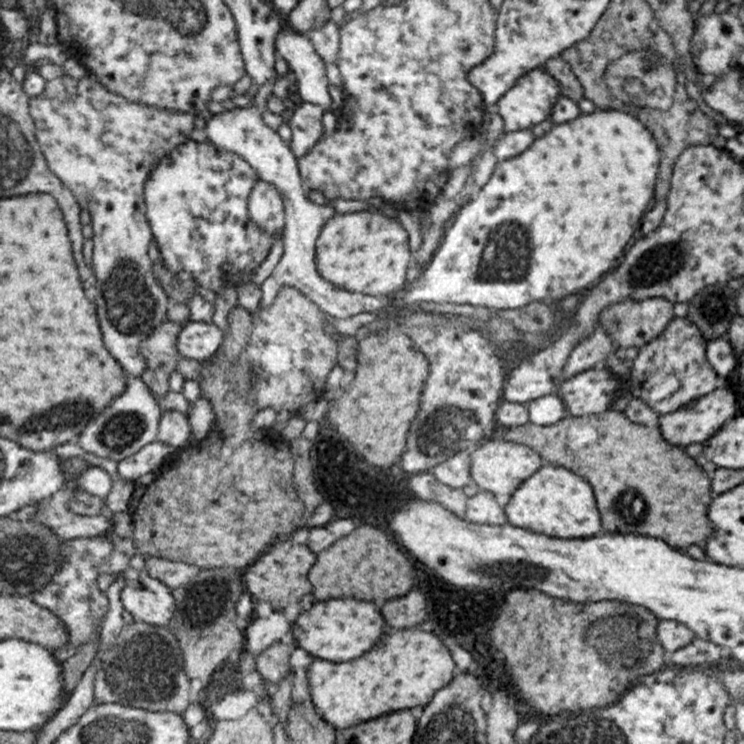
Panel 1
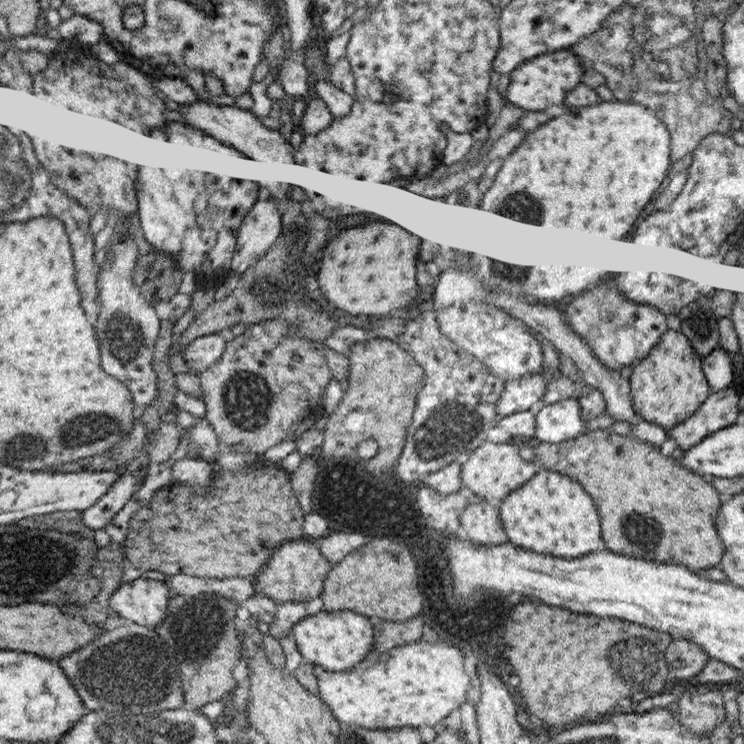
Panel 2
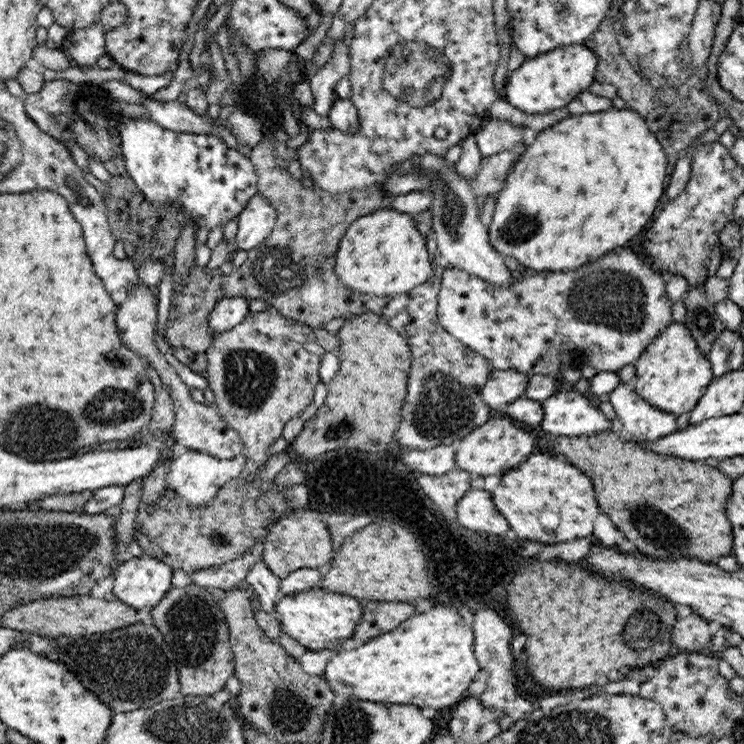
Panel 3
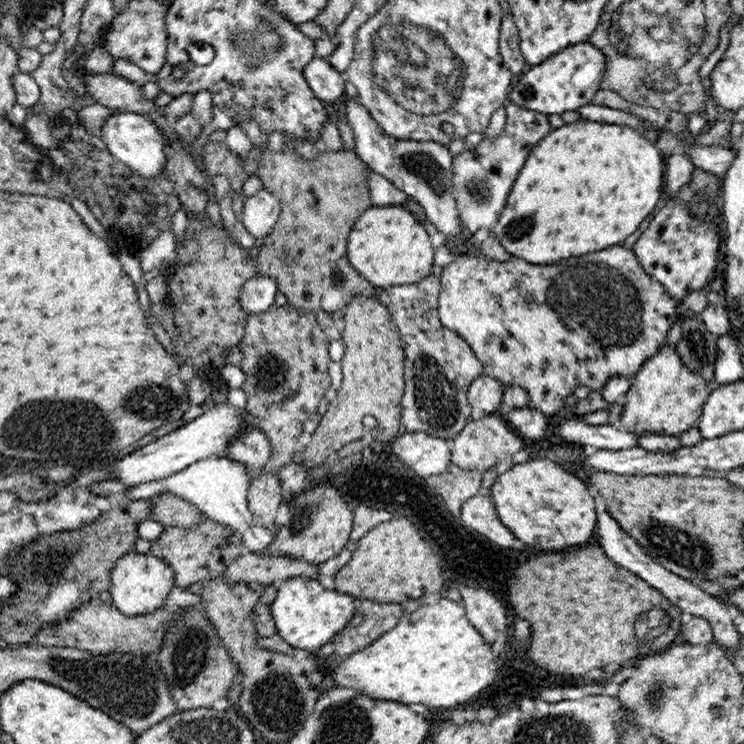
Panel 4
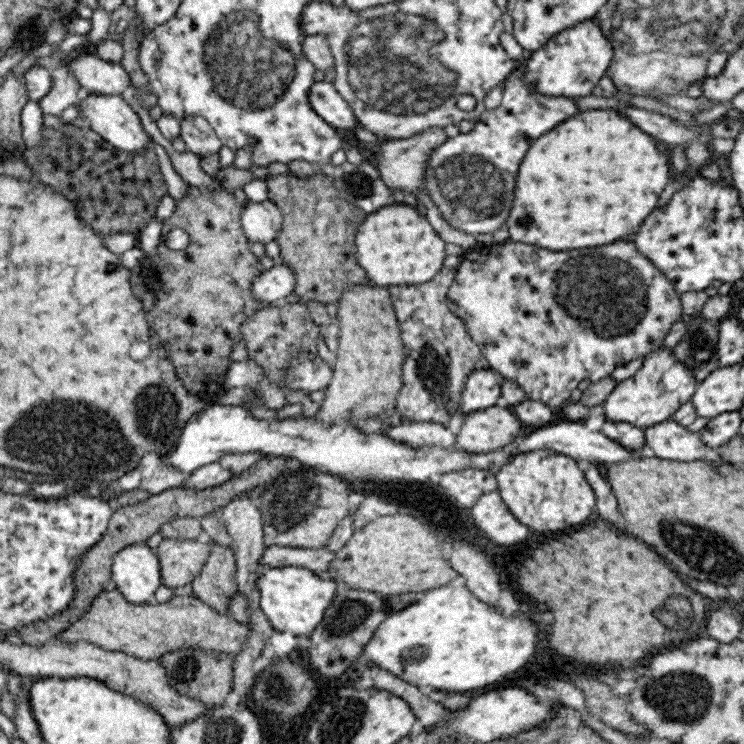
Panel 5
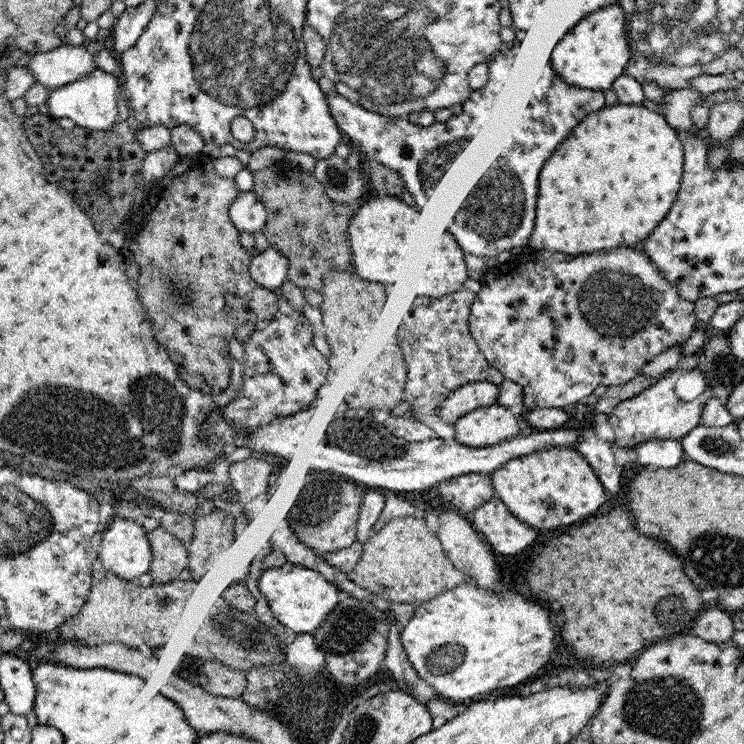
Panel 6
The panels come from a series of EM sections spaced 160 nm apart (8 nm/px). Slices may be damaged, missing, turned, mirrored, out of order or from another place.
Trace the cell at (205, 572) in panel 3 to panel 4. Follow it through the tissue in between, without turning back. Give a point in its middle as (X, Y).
(247, 567)

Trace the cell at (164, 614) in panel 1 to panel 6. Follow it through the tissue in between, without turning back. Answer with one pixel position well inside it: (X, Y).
(124, 549)

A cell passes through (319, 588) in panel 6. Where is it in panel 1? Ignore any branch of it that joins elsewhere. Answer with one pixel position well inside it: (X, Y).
(341, 630)

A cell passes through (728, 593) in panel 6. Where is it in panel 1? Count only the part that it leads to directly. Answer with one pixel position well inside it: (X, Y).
(643, 485)

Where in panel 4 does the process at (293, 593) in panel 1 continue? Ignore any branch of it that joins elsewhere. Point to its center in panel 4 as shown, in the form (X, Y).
(319, 526)

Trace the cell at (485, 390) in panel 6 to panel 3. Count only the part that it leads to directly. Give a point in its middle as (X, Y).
(505, 386)

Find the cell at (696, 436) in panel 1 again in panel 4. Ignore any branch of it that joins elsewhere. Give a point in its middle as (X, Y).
(730, 407)

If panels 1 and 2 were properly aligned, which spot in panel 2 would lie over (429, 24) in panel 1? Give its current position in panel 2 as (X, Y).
(431, 18)

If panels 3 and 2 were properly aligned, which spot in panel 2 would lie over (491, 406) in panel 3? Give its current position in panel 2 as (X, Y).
(492, 417)

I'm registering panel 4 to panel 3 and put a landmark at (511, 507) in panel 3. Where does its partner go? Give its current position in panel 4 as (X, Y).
(509, 513)

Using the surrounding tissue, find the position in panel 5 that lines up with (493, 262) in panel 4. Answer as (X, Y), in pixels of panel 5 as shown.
(496, 255)

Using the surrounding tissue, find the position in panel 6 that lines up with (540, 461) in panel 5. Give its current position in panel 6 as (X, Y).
(544, 464)

